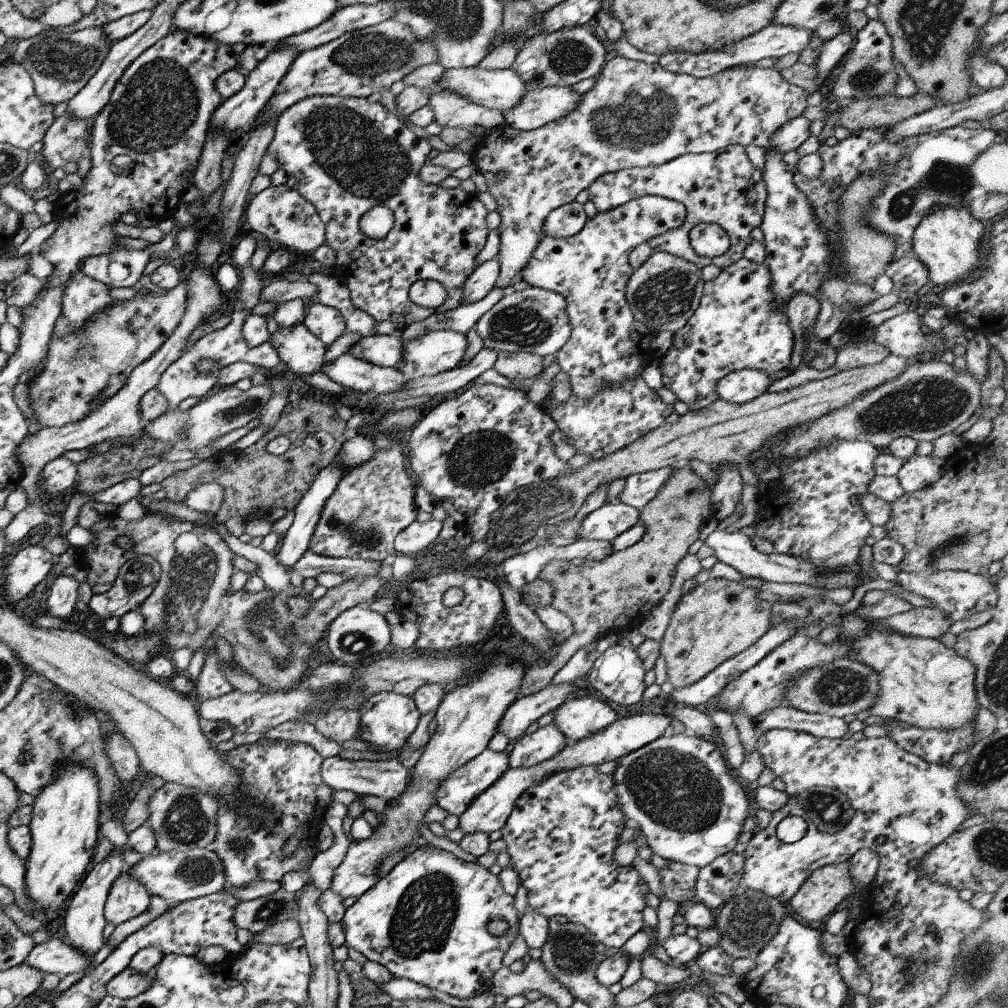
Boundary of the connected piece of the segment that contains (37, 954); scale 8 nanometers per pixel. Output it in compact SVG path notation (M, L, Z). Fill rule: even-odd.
M47 938L45 942L35 944L26 957L28 966L59 977L85 970L91 960L57 938Z

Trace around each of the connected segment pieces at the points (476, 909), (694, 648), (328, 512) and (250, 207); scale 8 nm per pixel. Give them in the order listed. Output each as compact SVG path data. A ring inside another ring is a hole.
M433 846L418 847L403 856L373 888L345 910L341 922L344 946L361 953L367 961L380 964L392 977L417 982L450 997L468 999L491 992L493 974L501 967L504 953L515 940L518 920L513 901L513 897L504 892L498 876L482 866L460 861L451 852ZM491 918L505 920L509 930L503 936L491 936L487 932Z
M725 578L705 580L703 584L695 586L687 594L683 594L671 614L660 643L660 656L664 658L667 668L667 681L673 686L673 689L679 690L679 688L687 688L691 684L695 684L697 680L707 676L719 664L733 659L745 648L749 648L771 627L771 609L771 604L757 598L755 588L745 588L740 583L729 582Z
M387 436L391 441L388 449L375 448L375 454L369 460L363 460L361 466L351 468L342 476L333 494L323 504L315 532L309 540L310 552L325 557L369 561L383 561L396 552L395 536L414 522L417 515L414 504L416 486L403 464L399 436Z
M285 183L280 186L270 185L259 194L249 197L244 207L244 217L247 222L245 228L252 235L264 237L269 244L276 243L299 257L307 257L324 244L325 226L316 215L313 204L295 190L287 188Z

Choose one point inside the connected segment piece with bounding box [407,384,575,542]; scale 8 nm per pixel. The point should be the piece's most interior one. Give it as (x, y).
(469, 451)

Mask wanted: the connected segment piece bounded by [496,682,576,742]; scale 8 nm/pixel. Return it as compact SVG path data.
M567 682L555 684L555 686L549 683L533 694L516 699L509 704L508 708L505 708L496 732L504 734L507 742L523 736L532 722L538 720L543 714L557 709L575 689L576 686Z

